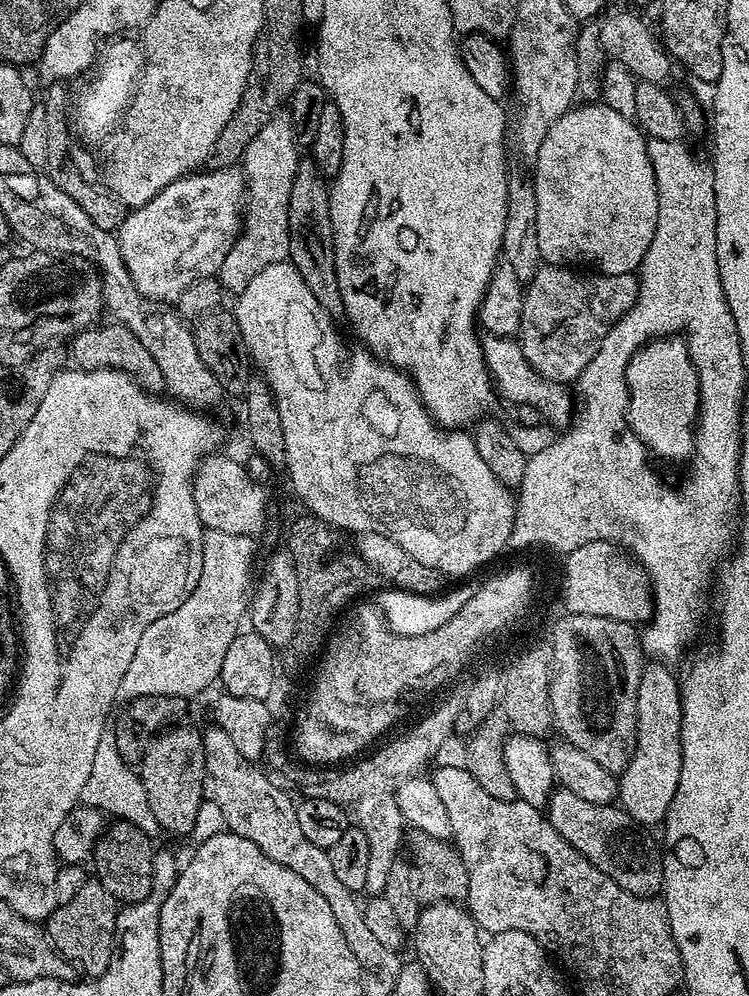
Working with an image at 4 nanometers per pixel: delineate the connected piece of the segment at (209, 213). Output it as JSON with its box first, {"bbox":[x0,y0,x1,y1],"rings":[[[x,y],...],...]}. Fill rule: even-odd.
{"bbox":[118,167,246,301],"rings":[[[235,167],[207,171],[186,175],[181,180],[166,186],[150,202],[146,202],[140,208],[131,209],[118,229],[122,262],[126,262],[126,270],[130,270],[134,286],[138,286],[138,290],[147,300],[179,301],[180,295],[191,284],[215,277],[226,254],[234,246],[236,237],[240,234],[242,205],[246,200],[243,175]]]}

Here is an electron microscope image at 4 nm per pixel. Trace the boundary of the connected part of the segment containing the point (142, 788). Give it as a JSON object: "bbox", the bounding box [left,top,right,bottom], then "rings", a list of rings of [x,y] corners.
{"bbox":[80,734,161,837],"rings":[[[105,734],[98,742],[94,766],[90,766],[90,778],[86,778],[86,786],[82,786],[80,804],[97,808],[107,817],[126,820],[148,836],[155,837],[161,831],[158,818],[154,818],[154,810],[150,808],[150,798],[146,796],[146,786],[140,780],[139,771],[125,762],[122,754],[118,754],[118,746],[111,735]]]}

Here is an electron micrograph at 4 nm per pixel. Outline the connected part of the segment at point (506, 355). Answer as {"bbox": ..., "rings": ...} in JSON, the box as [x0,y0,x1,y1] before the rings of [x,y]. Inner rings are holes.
{"bbox":[480,335,574,430],"rings":[[[485,335],[480,345],[484,351],[484,361],[488,372],[492,375],[492,382],[497,393],[500,392],[512,404],[525,404],[528,408],[537,408],[543,419],[553,429],[564,430],[571,425],[574,419],[574,396],[568,393],[569,389],[563,384],[542,378],[538,370],[526,362],[519,343],[506,336]]]}

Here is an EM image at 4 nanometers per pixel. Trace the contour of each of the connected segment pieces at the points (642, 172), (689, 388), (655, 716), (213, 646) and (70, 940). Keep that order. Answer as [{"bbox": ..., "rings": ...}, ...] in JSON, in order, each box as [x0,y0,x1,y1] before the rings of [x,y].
[{"bbox":[534,102,658,276],"rings":[[[584,102],[581,108],[573,106],[550,126],[534,167],[541,261],[568,266],[573,263],[571,260],[581,260],[589,264],[584,266],[606,276],[635,273],[646,250],[650,250],[658,226],[658,186],[648,153],[648,140],[639,127],[603,102]]]},{"bbox":[626,334,700,461],"rings":[[[671,334],[669,336],[661,336],[653,338],[639,348],[635,354],[632,355],[632,361],[628,364],[628,371],[626,373],[628,378],[628,424],[632,427],[632,433],[640,439],[644,447],[648,449],[653,457],[661,456],[664,460],[684,460],[687,461],[693,455],[696,447],[695,427],[700,415],[700,375],[696,373],[696,367],[692,361],[692,356],[688,352],[688,345],[679,335]]]},{"bbox":[618,662,682,825],"rings":[[[664,662],[647,665],[638,686],[636,699],[636,749],[630,762],[618,776],[618,804],[632,815],[637,825],[659,825],[674,802],[674,790],[678,790],[678,778],[682,774],[682,702],[680,701],[680,680],[672,674]]]},{"bbox":[119,531,257,701],"rings":[[[205,531],[204,553],[202,554],[202,578],[198,582],[198,586],[190,594],[190,598],[186,598],[186,602],[182,602],[182,606],[178,606],[178,610],[170,610],[170,614],[166,614],[162,618],[158,618],[158,622],[146,626],[146,634],[142,634],[142,639],[138,641],[138,650],[134,650],[134,659],[130,662],[130,670],[126,670],[126,678],[122,678],[119,695],[121,701],[137,700],[143,696],[183,696],[185,698],[193,698],[192,696],[198,695],[203,688],[210,687],[212,683],[215,685],[219,681],[222,661],[226,659],[226,650],[230,650],[230,642],[234,642],[234,638],[240,635],[242,631],[240,623],[243,620],[245,623],[246,617],[250,612],[250,593],[254,588],[254,578],[252,582],[252,563],[256,560],[256,543],[257,541],[253,537],[246,534],[222,534],[221,532]]]},{"bbox":[46,878,118,978],"rings":[[[95,878],[88,879],[70,898],[70,902],[57,904],[55,910],[48,916],[46,931],[53,946],[69,960],[79,966],[85,977],[95,978],[106,974],[112,965],[112,953],[116,950],[116,913],[118,902]]]}]

